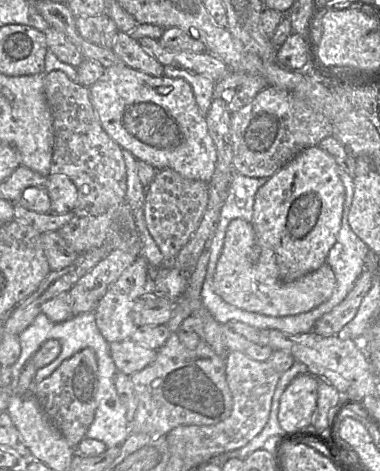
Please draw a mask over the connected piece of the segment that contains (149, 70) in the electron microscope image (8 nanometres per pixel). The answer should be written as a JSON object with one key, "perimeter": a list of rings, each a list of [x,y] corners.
{"perimeter":[[[126,32],[117,33],[112,50],[123,64],[132,69],[155,77],[164,75],[164,66]]]}

